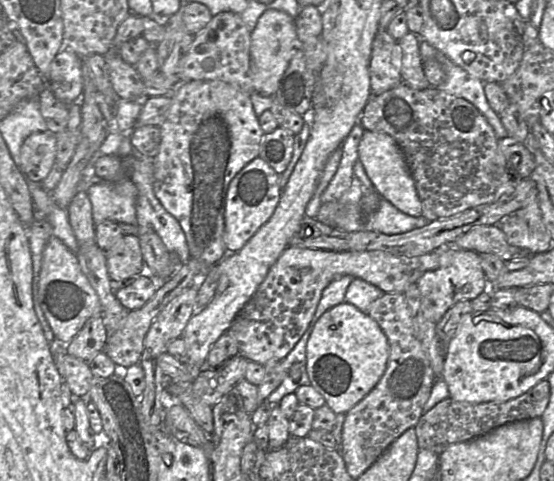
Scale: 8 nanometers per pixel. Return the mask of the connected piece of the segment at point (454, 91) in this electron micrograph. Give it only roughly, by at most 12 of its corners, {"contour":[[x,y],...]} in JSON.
{"contour":[[420,39],[423,60],[437,60],[445,82],[436,88],[472,103],[498,139],[508,136],[487,101],[484,82]]}

